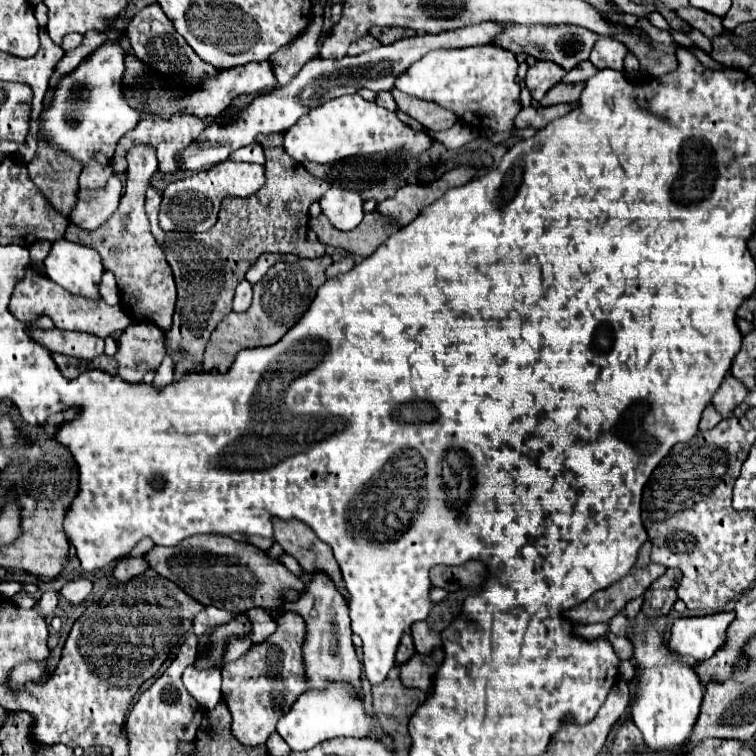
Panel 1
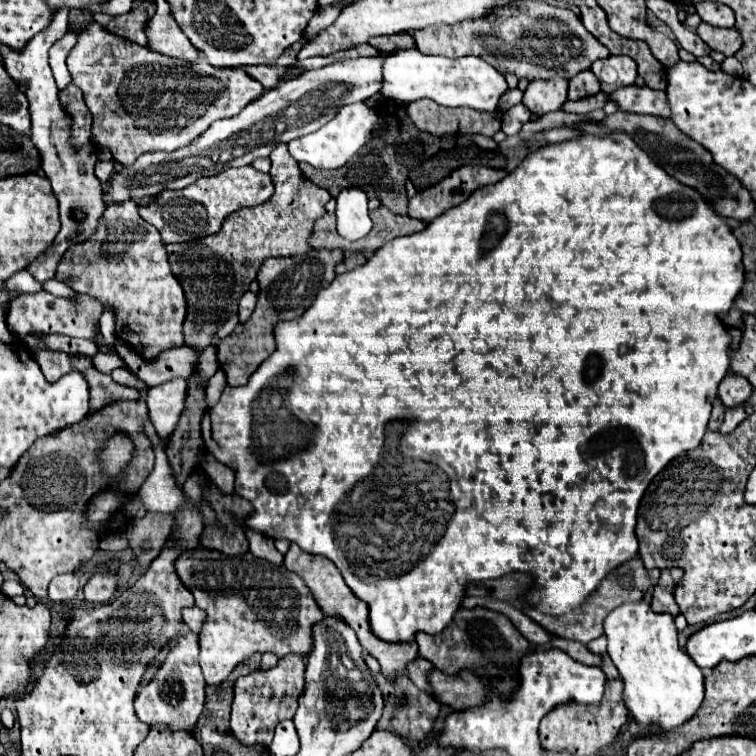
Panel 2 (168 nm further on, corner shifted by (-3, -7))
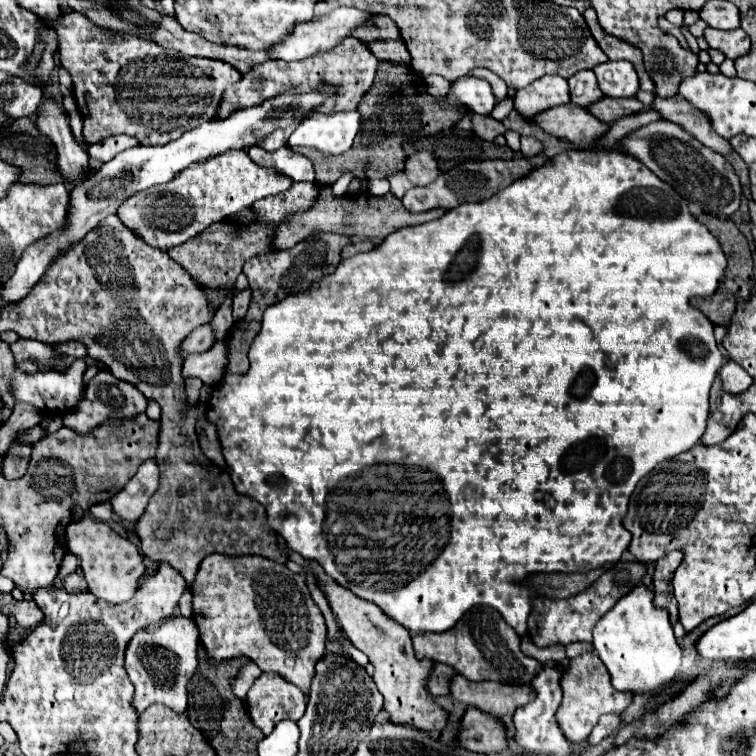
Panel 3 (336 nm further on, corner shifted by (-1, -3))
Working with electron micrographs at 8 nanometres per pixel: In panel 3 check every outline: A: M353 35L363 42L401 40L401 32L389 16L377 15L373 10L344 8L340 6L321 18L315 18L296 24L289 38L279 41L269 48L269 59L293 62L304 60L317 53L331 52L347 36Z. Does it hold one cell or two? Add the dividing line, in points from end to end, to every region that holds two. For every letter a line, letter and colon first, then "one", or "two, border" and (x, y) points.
A: two, border (377, 16), (356, 28), (352, 34)

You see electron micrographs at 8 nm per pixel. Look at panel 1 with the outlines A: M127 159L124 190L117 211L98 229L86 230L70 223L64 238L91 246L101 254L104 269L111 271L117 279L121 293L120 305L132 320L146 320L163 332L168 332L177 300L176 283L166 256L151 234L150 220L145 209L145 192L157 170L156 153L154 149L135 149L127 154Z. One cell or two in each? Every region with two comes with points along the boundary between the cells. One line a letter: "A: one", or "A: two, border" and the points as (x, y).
A: one

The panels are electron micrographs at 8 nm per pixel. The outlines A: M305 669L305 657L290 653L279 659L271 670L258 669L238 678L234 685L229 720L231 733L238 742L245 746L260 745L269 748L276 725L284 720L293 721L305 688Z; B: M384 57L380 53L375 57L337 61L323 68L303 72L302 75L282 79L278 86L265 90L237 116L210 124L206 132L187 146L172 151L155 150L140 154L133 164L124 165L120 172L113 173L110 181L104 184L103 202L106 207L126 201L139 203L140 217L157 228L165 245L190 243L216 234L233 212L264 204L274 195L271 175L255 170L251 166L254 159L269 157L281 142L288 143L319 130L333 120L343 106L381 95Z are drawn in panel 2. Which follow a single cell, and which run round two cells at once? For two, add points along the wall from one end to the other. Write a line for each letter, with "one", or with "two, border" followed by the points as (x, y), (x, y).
A: one
B: two, border (250, 165), (227, 167), (214, 175), (195, 179), (182, 188), (162, 189), (140, 204)

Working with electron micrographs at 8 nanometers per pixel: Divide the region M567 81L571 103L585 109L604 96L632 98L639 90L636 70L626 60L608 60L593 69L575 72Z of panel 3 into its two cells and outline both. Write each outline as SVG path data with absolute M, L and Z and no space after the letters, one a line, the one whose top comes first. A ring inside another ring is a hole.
M608 60L593 68L600 91L614 98L632 98L639 90L639 78L632 63Z
M593 69L575 72L575 75L567 79L571 103L582 108L587 108L589 104L597 102L605 94L600 91Z

